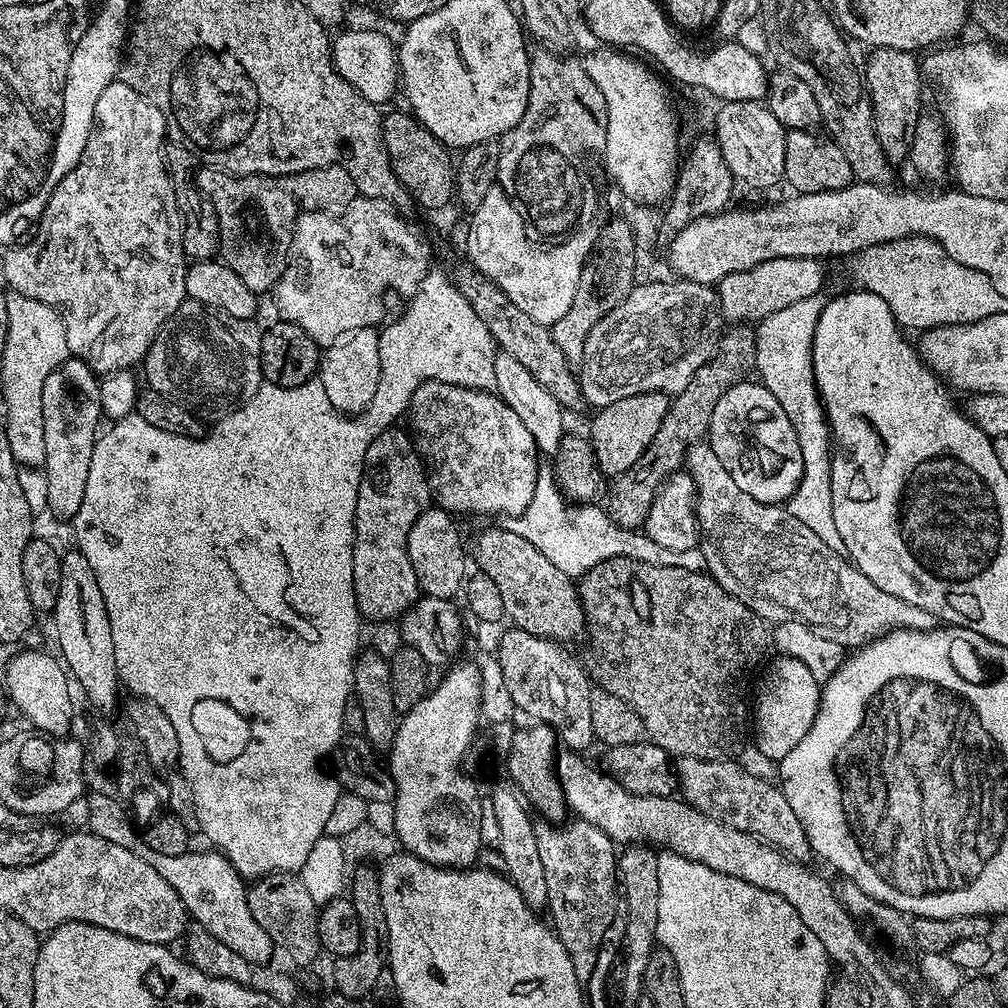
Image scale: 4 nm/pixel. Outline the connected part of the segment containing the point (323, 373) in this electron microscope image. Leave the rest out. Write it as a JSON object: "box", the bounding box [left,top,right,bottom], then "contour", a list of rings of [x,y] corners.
{"box":[318,327,380,414],"contour":[[[375,327],[346,330],[346,334],[338,334],[334,342],[323,349],[318,369],[318,379],[322,390],[326,390],[326,398],[337,410],[345,414],[359,414],[367,409],[374,398],[374,390],[378,390],[380,377],[380,332]]]}

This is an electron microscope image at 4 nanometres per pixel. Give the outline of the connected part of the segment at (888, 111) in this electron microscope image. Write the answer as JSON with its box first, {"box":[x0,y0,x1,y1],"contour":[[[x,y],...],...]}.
{"box":[864,48,921,160],"contour":[[[874,48],[867,53],[864,81],[868,83],[868,97],[872,99],[872,117],[876,123],[878,142],[889,160],[909,159],[910,133],[920,124],[921,61],[913,53],[893,48]]]}

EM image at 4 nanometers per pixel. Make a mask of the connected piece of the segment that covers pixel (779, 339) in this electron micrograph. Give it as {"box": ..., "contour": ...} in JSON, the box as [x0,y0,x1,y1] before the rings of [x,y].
{"box":[755,296,845,555],"contour":[[[820,296],[802,298],[802,302],[794,302],[759,321],[756,328],[755,371],[758,376],[760,372],[759,379],[764,387],[784,405],[784,416],[790,418],[792,430],[798,434],[799,448],[802,450],[800,460],[803,478],[795,494],[786,502],[787,510],[814,531],[826,546],[845,555],[845,542],[834,523],[833,486],[830,483],[831,432],[813,378],[814,326],[818,326],[821,307]]]}

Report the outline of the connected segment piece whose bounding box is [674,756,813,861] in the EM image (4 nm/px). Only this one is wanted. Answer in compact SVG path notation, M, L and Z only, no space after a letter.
M682 756L675 761L674 767L679 795L703 816L721 820L726 826L734 826L734 830L754 834L795 860L807 861L813 855L806 830L802 822L798 822L798 814L794 814L783 787L754 777L735 759L703 760Z

